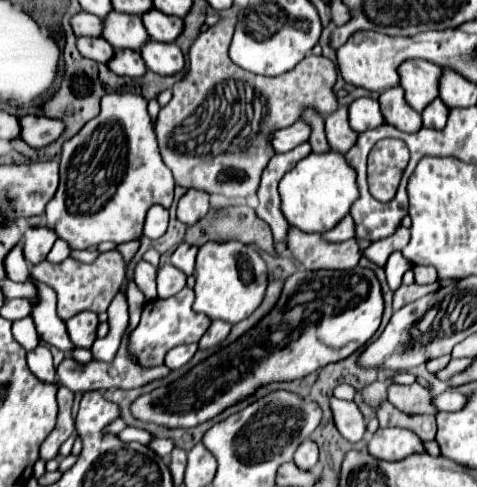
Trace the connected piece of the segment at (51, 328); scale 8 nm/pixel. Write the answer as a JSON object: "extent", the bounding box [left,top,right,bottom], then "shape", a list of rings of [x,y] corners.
{"extent":[29,277,75,353],"shape":[[[29,277],[29,281],[37,287],[37,305],[31,311],[31,317],[35,321],[37,333],[41,339],[45,339],[49,345],[55,345],[57,349],[61,349],[63,353],[71,353],[75,349],[75,345],[71,343],[65,323],[61,323],[61,319],[55,313],[55,293],[49,285],[35,281],[33,277]]]}

